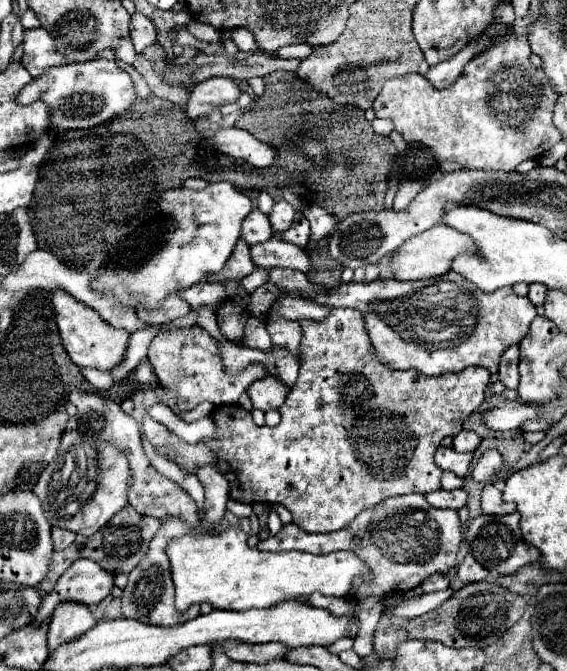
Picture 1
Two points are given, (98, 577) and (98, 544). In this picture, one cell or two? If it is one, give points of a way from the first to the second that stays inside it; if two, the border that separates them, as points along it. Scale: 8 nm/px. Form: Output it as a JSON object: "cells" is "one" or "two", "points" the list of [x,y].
{"cells":"two","points":[[42,594],[50,593],[54,589],[58,578],[76,560],[81,560],[82,558],[94,560],[104,570],[115,575]]}

